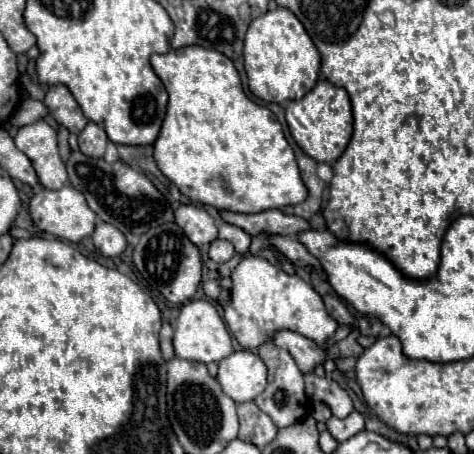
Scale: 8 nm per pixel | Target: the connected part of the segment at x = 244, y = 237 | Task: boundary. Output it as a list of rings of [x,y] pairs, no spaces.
[[[223,223],[219,227],[219,239],[229,241],[237,253],[247,253],[249,245],[251,245],[251,235],[247,235],[243,229],[229,225],[229,223]]]

